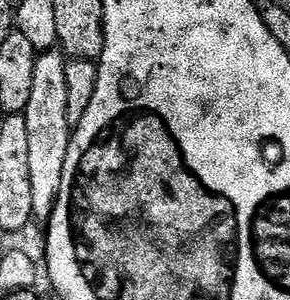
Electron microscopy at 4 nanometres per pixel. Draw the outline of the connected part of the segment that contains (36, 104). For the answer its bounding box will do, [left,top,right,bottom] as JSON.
[25,50,72,218]

